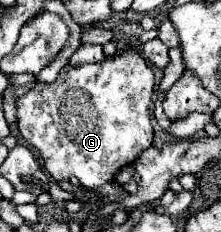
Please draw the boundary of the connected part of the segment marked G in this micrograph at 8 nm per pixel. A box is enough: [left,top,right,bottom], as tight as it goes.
[17,49,155,189]

